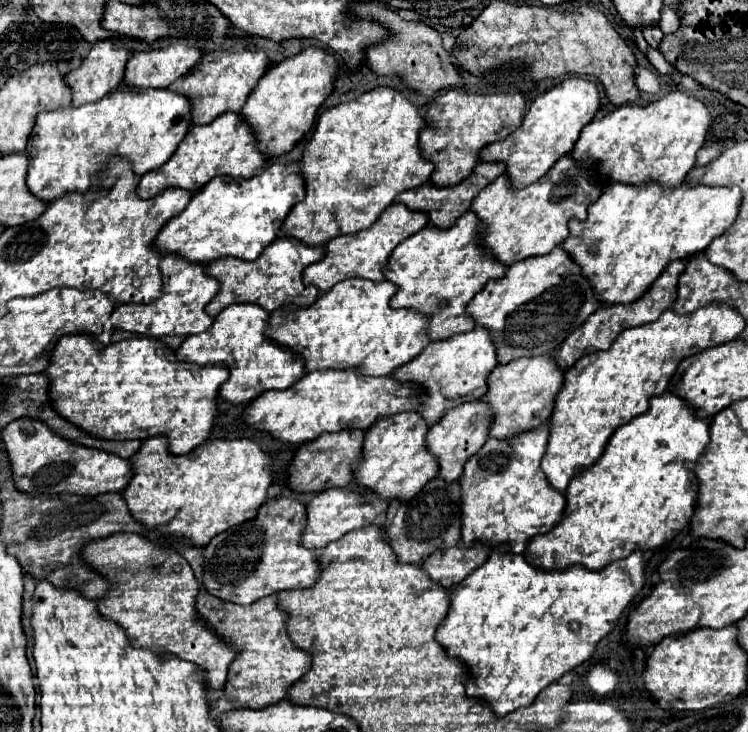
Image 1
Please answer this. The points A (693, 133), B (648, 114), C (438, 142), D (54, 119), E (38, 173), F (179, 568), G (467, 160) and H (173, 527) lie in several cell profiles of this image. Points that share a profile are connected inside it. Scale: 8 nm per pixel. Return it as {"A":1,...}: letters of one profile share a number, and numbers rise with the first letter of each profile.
{"A":1,"B":1,"C":2,"D":3,"E":3,"F":4,"G":2,"H":5}

